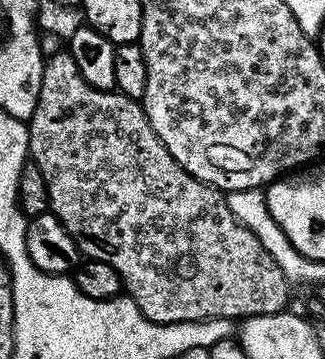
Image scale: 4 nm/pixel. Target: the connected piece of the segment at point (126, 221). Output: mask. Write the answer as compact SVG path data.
M60 49L46 58L39 89L39 101L35 105L35 113L27 121L27 126L29 129L29 159L32 166L33 163L37 166L37 171L41 174L42 181L45 182L45 191L49 194L48 210L60 221L63 229L67 229L67 233L75 241L78 252L86 260L107 261L107 265L111 265L111 269L119 273L124 294L135 301L143 317L156 323L182 323L183 321L194 323L204 319L239 321L251 315L274 315L290 306L291 284L286 279L281 264L273 260L271 253L267 253L267 249L263 249L259 237L255 237L251 229L235 221L235 213L227 209L225 195L216 187L191 177L191 173L187 173L187 169L183 169L183 165L179 165L179 161L175 161L175 157L167 153L167 145L163 145L155 129L151 129L151 121L147 121L145 110L141 108L138 100L127 97L116 89L100 91L87 85L87 81L83 81L83 77L77 72L73 56L69 54L68 50Z

